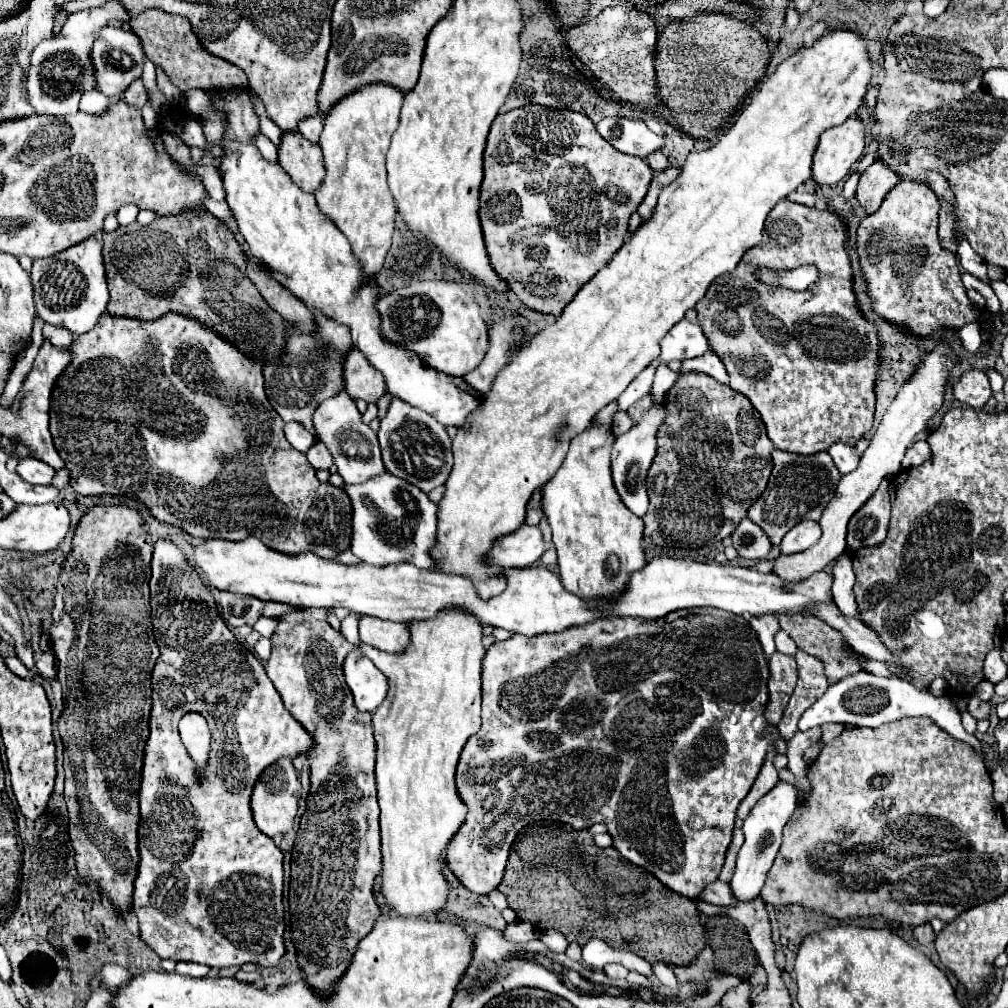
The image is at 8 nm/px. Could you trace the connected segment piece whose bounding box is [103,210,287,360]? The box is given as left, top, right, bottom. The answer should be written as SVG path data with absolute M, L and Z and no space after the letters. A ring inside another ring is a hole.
M189 210L187 214L157 218L149 226L135 222L119 226L113 232L103 230L103 260L111 292L111 300L107 304L109 314L155 320L167 312L179 312L201 320L205 326L235 342L243 352L255 354L261 360L271 360L283 354L287 340L285 320L269 308L255 284L247 278L247 262L235 236L209 212Z

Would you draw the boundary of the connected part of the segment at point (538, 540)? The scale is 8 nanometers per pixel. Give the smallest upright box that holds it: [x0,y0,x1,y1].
[491,526,545,568]

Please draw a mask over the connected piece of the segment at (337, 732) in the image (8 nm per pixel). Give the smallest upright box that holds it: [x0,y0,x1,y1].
[265,610,381,996]

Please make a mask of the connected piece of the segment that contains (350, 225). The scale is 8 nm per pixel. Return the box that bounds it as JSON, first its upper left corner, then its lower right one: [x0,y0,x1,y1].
[315,84,403,280]

